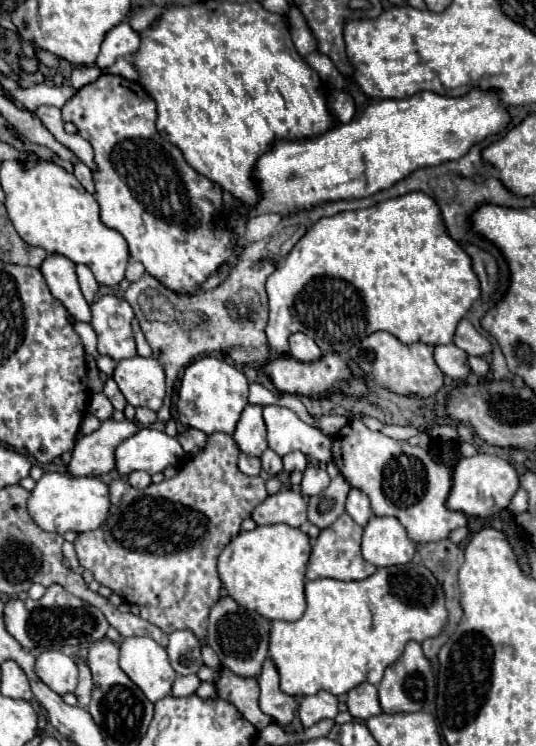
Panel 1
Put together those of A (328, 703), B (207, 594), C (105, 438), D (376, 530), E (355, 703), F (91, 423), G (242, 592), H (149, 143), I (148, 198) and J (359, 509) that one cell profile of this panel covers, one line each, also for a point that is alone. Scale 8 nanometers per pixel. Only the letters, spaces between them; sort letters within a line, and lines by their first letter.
A
B
C
D
E
F
G
H I
J

